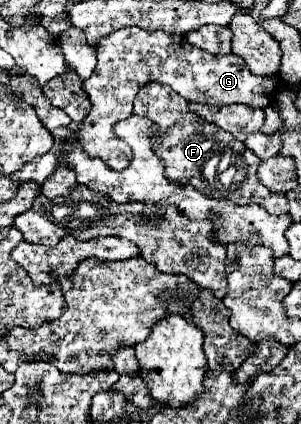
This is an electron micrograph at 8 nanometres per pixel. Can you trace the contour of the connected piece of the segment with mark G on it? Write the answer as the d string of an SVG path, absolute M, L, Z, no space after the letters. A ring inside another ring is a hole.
M144 28L116 30L98 42L98 64L94 74L84 82L84 90L90 96L92 110L80 122L72 124L78 132L78 142L88 156L102 158L110 168L122 170L128 164L130 148L116 136L114 124L132 114L132 100L136 92L148 82L168 82L184 100L210 106L246 104L266 108L272 104L282 80L278 76L256 76L248 70L244 60L236 54L212 56L192 44L184 36L170 36L166 32L148 32Z

